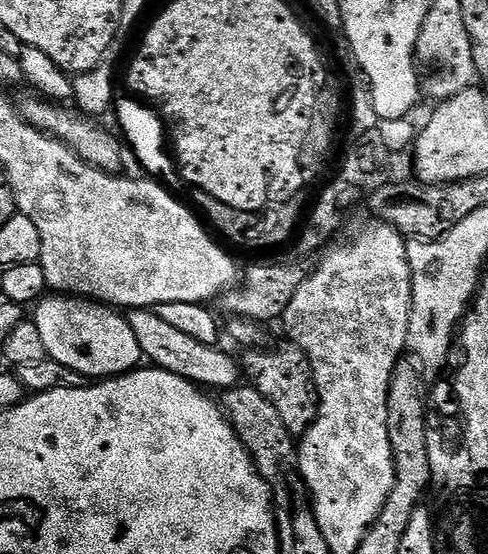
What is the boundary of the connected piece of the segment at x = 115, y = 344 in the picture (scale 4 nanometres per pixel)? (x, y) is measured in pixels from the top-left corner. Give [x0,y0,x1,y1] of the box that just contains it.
[34,296,141,380]

